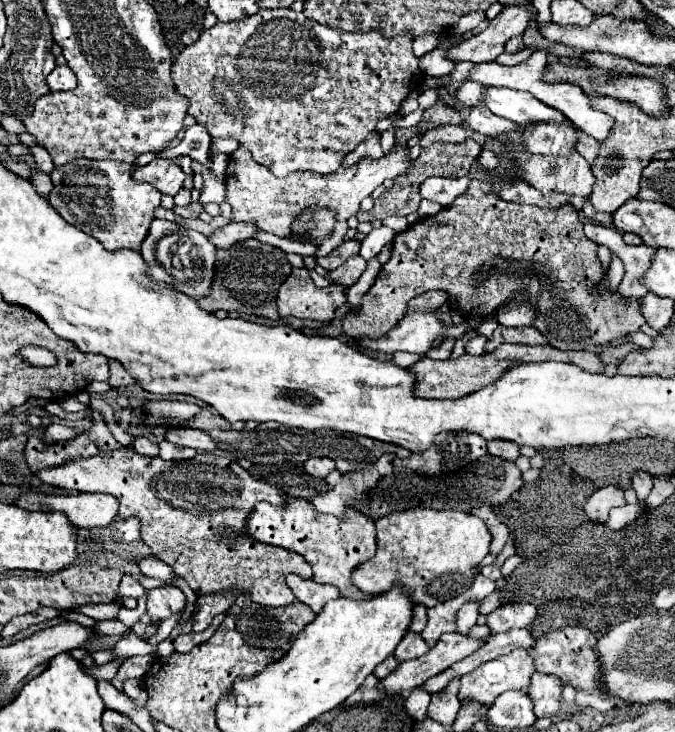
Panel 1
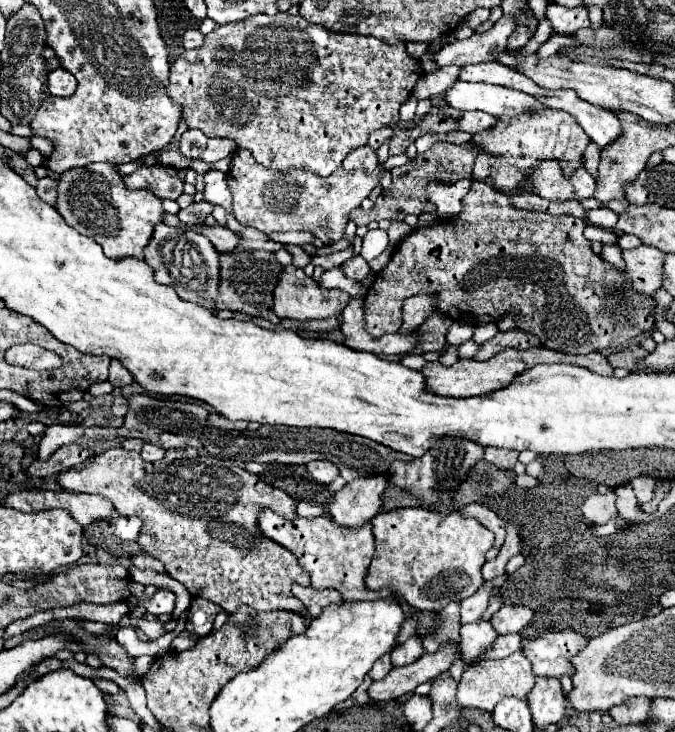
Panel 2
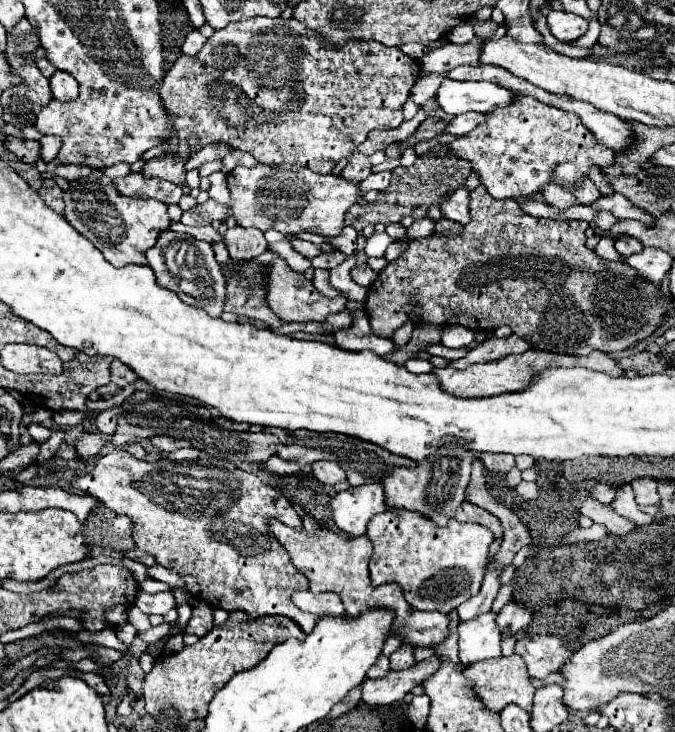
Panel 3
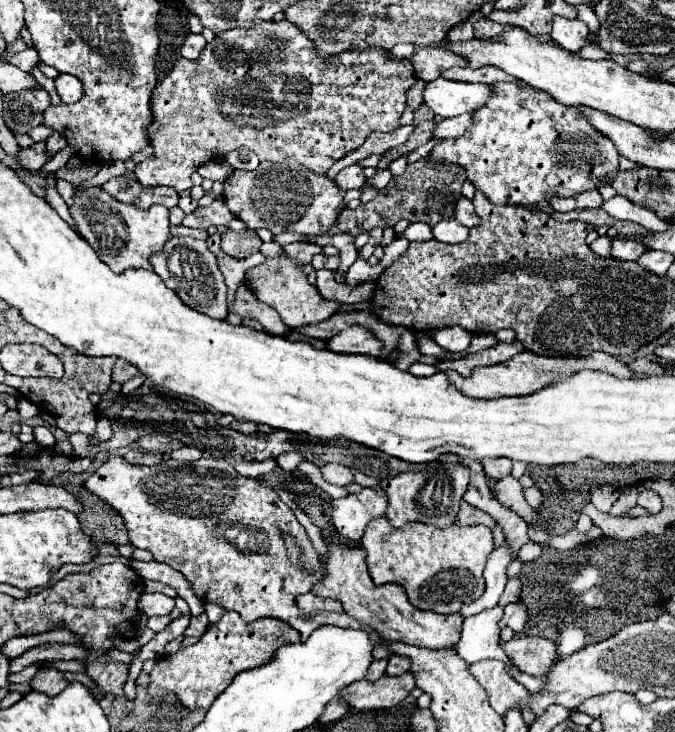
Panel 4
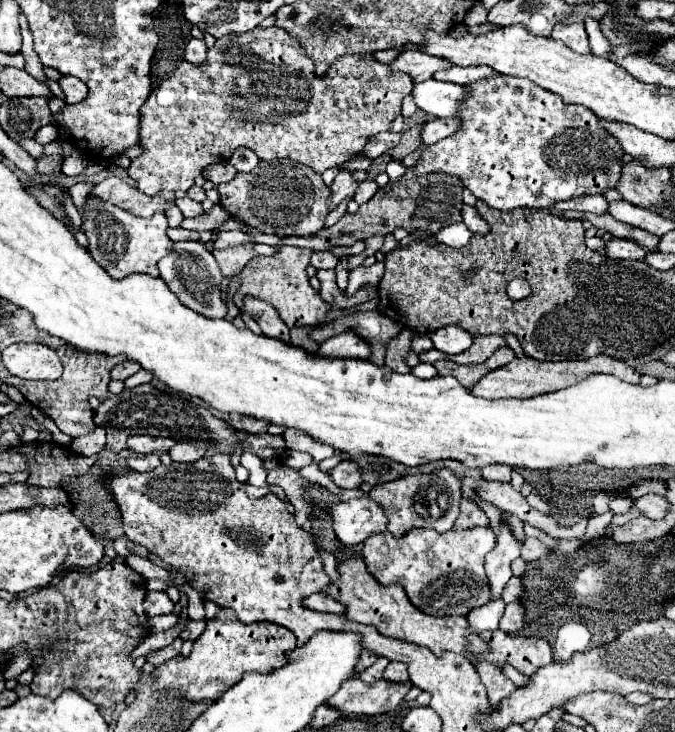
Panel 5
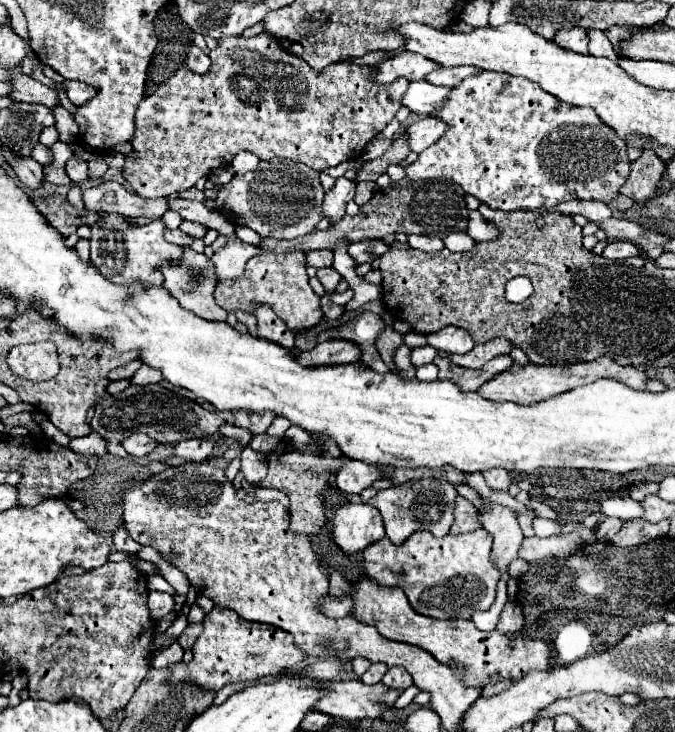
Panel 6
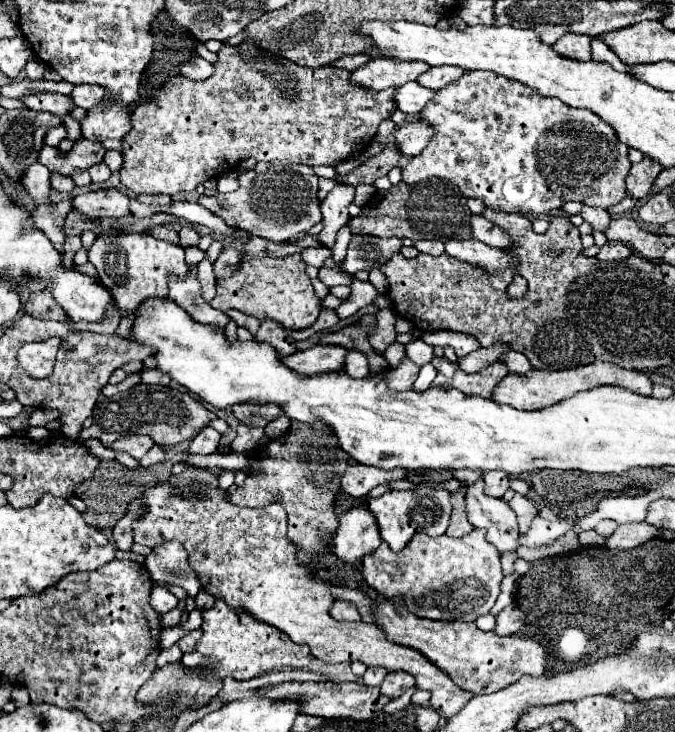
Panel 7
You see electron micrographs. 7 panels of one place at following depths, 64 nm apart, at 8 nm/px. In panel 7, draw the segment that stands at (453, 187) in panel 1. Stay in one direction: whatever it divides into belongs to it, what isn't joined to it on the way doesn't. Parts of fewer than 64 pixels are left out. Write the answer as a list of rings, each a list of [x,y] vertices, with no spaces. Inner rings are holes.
[[[472,214],[472,238],[496,248],[512,246],[512,240],[508,238],[508,234],[496,224],[488,222],[482,214]]]

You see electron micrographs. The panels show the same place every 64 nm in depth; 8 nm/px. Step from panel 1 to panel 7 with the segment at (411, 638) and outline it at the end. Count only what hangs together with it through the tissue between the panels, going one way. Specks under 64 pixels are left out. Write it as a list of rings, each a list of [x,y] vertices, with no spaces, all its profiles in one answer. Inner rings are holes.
[[[396,670],[396,672],[388,672],[380,690],[382,694],[390,696],[390,698],[398,698],[404,690],[408,690],[410,686],[414,686],[414,678],[408,672]]]

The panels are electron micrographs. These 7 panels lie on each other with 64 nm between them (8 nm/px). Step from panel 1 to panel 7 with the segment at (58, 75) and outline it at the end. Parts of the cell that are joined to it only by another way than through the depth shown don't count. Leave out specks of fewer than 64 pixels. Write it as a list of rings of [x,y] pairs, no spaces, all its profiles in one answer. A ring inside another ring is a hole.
[[[76,84],[70,94],[72,102],[84,110],[100,104],[104,100],[104,96],[106,96],[106,90],[100,86],[94,86],[94,84]]]

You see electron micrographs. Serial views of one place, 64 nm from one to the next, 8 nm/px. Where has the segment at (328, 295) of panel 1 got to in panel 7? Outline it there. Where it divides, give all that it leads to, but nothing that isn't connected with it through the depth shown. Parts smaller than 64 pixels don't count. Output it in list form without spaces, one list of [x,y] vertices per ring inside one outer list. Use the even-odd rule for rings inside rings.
[[[292,254],[286,258],[264,256],[244,260],[240,272],[236,272],[228,280],[218,280],[212,306],[222,312],[236,308],[244,314],[256,316],[258,320],[274,318],[288,330],[308,328],[320,314],[320,300],[314,294],[310,278],[306,276],[306,264],[300,254]]]

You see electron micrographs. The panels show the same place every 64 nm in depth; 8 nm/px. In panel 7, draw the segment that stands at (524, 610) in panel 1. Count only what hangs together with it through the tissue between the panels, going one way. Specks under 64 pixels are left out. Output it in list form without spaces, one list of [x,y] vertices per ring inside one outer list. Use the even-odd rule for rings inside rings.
[[[508,604],[498,616],[496,616],[496,628],[494,632],[500,636],[516,634],[524,624],[524,614],[516,604]]]

